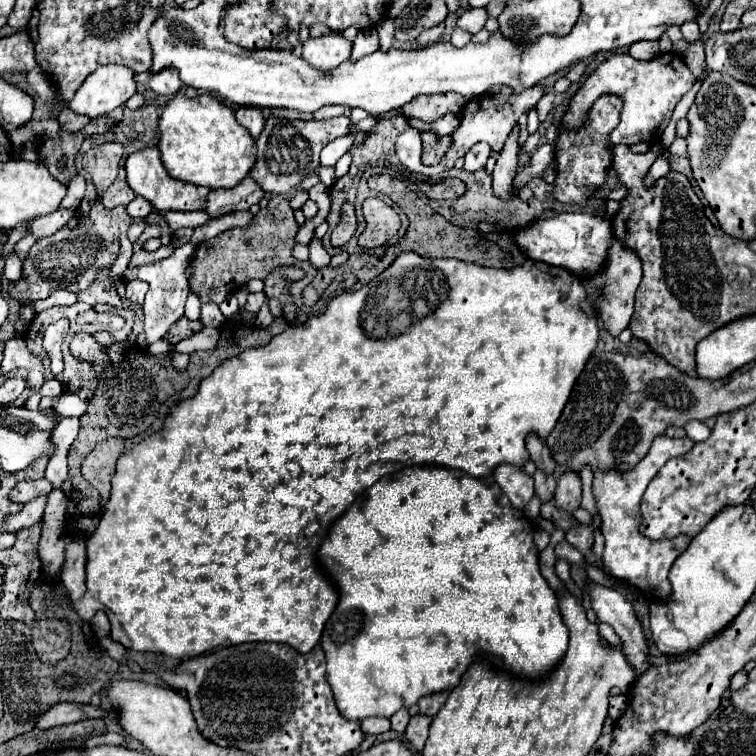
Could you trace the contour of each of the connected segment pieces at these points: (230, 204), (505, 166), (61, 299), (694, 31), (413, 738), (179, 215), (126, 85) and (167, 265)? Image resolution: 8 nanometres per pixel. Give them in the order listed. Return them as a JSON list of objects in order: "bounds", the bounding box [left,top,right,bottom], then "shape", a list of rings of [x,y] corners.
[{"bounds":[208,177,264,217],"shape":[[[252,177],[242,179],[236,187],[232,189],[216,189],[208,195],[208,213],[212,217],[220,217],[232,211],[246,211],[252,205],[260,203],[260,199],[264,197],[264,189],[252,181]]]},{"bounds":[494,125,520,199],"shape":[[[516,125],[510,133],[510,137],[506,139],[504,149],[498,153],[496,157],[496,167],[494,167],[494,193],[500,195],[502,199],[512,197],[514,189],[512,189],[512,179],[516,175],[518,169],[518,135],[520,135],[520,127]]]},{"bounds":[34,291,78,311],"shape":[[[56,291],[54,295],[42,299],[42,301],[36,301],[34,309],[36,311],[42,311],[42,309],[48,309],[48,307],[56,307],[56,305],[74,305],[78,301],[78,297],[70,291]]]},{"bounds":[680,21,700,41],"shape":[[[686,21],[684,25],[680,25],[680,29],[682,29],[682,35],[686,41],[696,41],[700,37],[700,29],[698,29],[696,21]]]},{"bounds":[406,715,430,751],"shape":[[[414,715],[406,727],[406,741],[416,749],[416,751],[422,751],[424,747],[424,741],[428,737],[428,727],[430,727],[430,717],[424,717],[424,715]]]},{"bounds":[160,211,212,234],"shape":[[[163,211],[160,213],[164,215],[172,234],[178,229],[182,229],[182,227],[192,227],[194,229],[194,227],[204,225],[204,223],[208,223],[212,219],[204,211]]]},{"bounds":[68,65,136,119],"shape":[[[102,65],[86,77],[68,105],[76,113],[94,119],[122,107],[134,93],[136,81],[132,69],[126,65]]]},{"bounds":[136,243,196,350],"shape":[[[186,243],[178,249],[174,249],[174,253],[168,259],[156,261],[148,267],[140,267],[136,272],[136,277],[139,280],[148,281],[150,283],[150,291],[146,293],[144,299],[144,331],[146,331],[146,344],[139,346],[139,350],[146,350],[154,341],[162,339],[164,333],[170,329],[170,325],[180,319],[184,315],[184,303],[188,297],[188,279],[186,279],[186,267],[190,265],[192,257],[196,253],[196,245],[194,243]]]}]

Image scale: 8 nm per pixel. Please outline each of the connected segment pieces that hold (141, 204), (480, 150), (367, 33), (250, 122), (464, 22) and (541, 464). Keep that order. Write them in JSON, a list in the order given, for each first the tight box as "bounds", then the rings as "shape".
[{"bounds":[126,197,152,219],"shape":[[[134,197],[128,205],[126,205],[126,211],[132,219],[142,219],[146,217],[150,211],[152,211],[152,205],[148,205],[148,201],[144,201],[142,197]]]},{"bounds":[464,143,490,171],"shape":[[[476,143],[466,155],[464,155],[464,169],[466,171],[476,171],[480,167],[486,165],[486,159],[490,157],[490,145],[484,145],[484,143]]]},{"bounds":[350,29,378,61],"shape":[[[376,29],[358,31],[358,35],[354,39],[350,61],[358,61],[360,57],[364,57],[368,53],[374,53],[376,49],[378,49],[378,33],[376,33]]]},{"bounds":[236,107,264,139],"shape":[[[240,107],[236,111],[236,119],[238,119],[238,123],[242,127],[246,127],[250,131],[250,135],[254,139],[260,137],[260,133],[264,129],[264,117],[262,117],[260,109],[256,109],[256,107]]]},{"bounds":[454,9,488,35],"shape":[[[466,9],[466,11],[458,17],[454,29],[460,29],[460,31],[466,31],[466,33],[474,35],[474,33],[478,33],[478,31],[484,27],[486,19],[488,19],[486,9]]]},{"bounds":[526,435,556,475],"shape":[[[530,435],[528,441],[526,441],[526,449],[530,453],[530,459],[536,463],[536,467],[540,471],[544,471],[546,475],[552,475],[556,463],[552,461],[552,457],[550,457],[548,447],[544,445],[544,441],[540,441],[536,435]]]}]

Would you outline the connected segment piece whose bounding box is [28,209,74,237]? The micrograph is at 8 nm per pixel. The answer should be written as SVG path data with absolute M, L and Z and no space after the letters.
M58 209L56 213L48 215L48 217L40 217L40 219L34 219L30 225L28 225L28 233L34 235L34 237L48 237L48 235L54 235L58 229L62 229L74 215L74 209Z

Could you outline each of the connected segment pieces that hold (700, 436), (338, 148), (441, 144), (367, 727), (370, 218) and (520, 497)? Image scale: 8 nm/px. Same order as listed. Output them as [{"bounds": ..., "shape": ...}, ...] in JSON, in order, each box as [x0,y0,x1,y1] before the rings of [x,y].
[{"bounds":[684,421,710,441],"shape":[[[690,421],[684,429],[686,429],[688,437],[694,441],[704,441],[710,437],[710,429],[702,421]]]},{"bounds":[320,133,354,167],"shape":[[[350,133],[348,137],[342,137],[342,139],[338,139],[338,141],[328,143],[326,149],[322,151],[322,157],[320,157],[322,167],[334,167],[336,161],[338,161],[338,159],[348,151],[348,147],[352,145],[352,137],[354,137],[354,133]]]},{"bounds":[420,131,452,166],"shape":[[[420,131],[420,133],[422,133],[423,142],[422,163],[426,166],[436,165],[444,157],[444,153],[450,149],[452,137],[436,135],[432,131]]]},{"bounds":[360,717,390,735],"shape":[[[380,717],[364,719],[364,721],[360,721],[360,729],[366,735],[380,735],[380,733],[386,733],[390,729],[390,721],[388,719],[380,719]]]},{"bounds":[360,199,400,247],"shape":[[[366,199],[364,203],[366,231],[360,237],[360,247],[380,247],[386,245],[400,229],[398,213],[380,199]]]},{"bounds":[494,465,534,509],"shape":[[[500,465],[496,467],[494,481],[502,487],[502,491],[508,495],[510,503],[516,509],[524,509],[530,499],[534,497],[534,479],[528,477],[522,469],[512,465]]]}]

